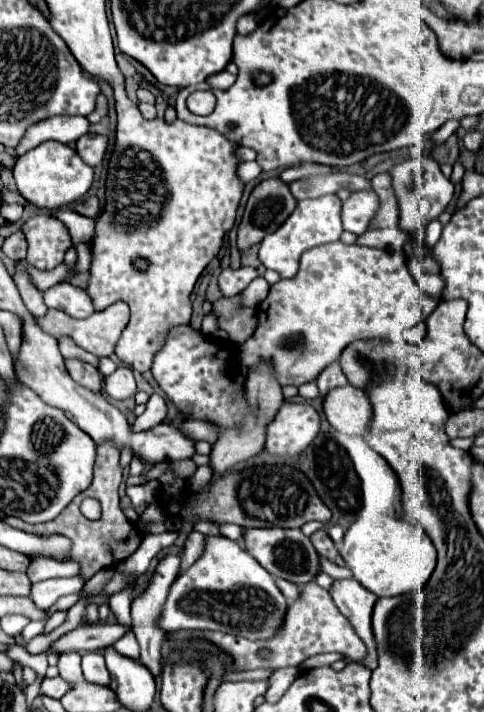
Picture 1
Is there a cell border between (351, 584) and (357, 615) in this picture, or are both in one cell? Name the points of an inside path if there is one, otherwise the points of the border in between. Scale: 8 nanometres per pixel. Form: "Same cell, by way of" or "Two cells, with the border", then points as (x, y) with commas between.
Same cell, by way of (353, 605)

